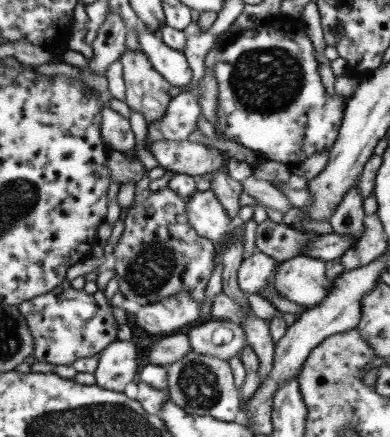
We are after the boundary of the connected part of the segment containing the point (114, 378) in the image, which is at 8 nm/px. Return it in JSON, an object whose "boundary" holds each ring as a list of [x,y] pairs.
{"boundary":[[[115,340],[98,356],[95,383],[109,391],[123,392],[137,373],[137,347],[132,340]]]}

